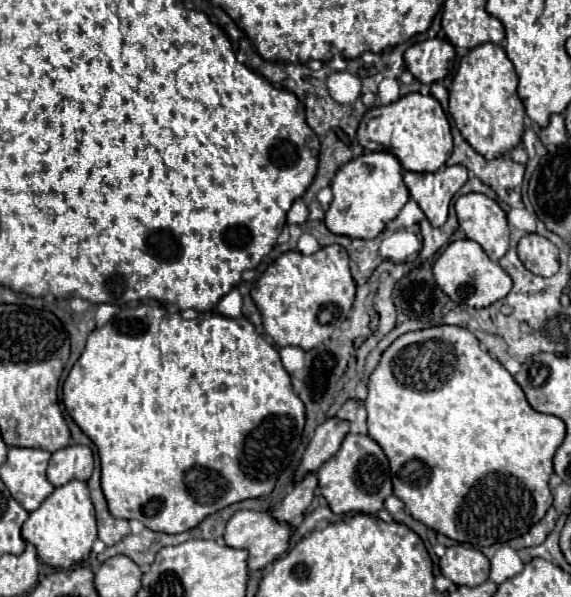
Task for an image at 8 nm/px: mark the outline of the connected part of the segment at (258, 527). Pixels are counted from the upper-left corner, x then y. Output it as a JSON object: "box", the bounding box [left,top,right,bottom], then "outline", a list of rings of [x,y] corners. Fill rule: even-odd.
{"box":[224,510,292,570],"outline":[[[238,510],[226,524],[224,544],[230,548],[248,550],[248,570],[262,570],[264,566],[268,566],[288,550],[290,534],[292,534],[292,526],[276,522],[268,512]]]}

